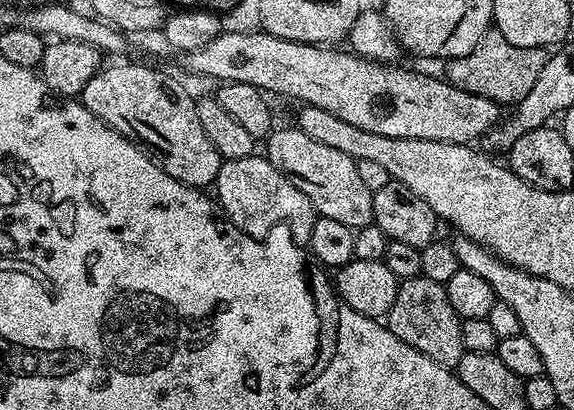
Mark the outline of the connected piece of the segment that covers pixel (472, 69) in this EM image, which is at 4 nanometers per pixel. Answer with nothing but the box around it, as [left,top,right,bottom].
[445,30,548,106]

